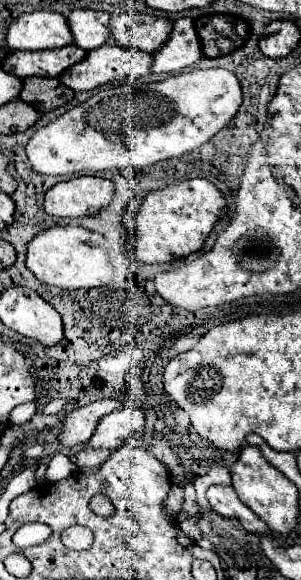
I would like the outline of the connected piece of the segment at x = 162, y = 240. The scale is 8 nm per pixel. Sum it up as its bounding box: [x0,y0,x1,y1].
[124,179,226,263]

